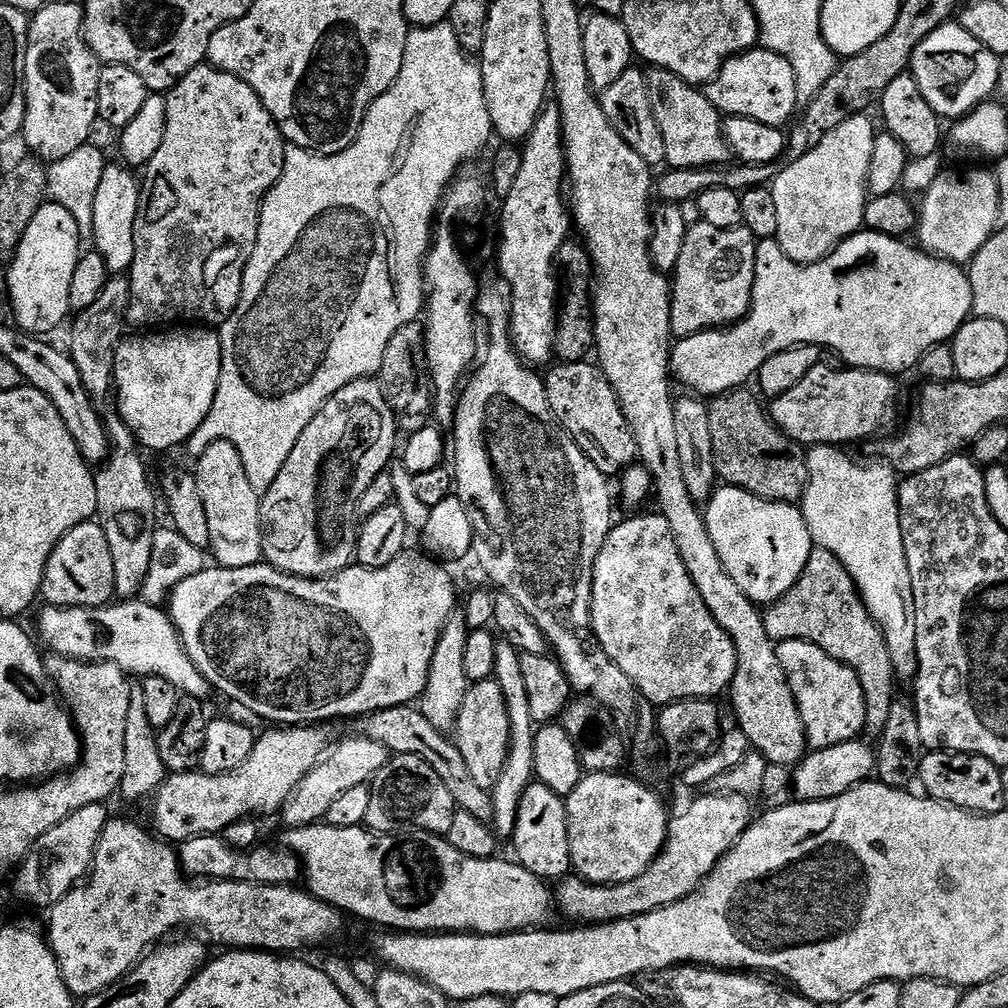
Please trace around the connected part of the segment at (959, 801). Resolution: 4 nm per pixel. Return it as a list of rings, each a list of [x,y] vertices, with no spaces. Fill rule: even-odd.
[[[928,750],[922,758],[918,784],[933,800],[949,804],[967,812],[989,816],[1005,811],[1002,802],[1001,765],[990,762],[985,756],[975,756],[969,752],[950,752],[947,750]]]

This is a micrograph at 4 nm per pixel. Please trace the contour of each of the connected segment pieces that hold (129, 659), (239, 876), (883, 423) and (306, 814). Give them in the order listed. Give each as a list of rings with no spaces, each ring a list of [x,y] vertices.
[[[124,598],[119,602],[113,602],[103,608],[54,608],[44,606],[40,612],[40,636],[44,639],[43,647],[51,650],[55,655],[68,656],[72,660],[86,660],[89,662],[99,662],[101,664],[113,664],[118,666],[123,672],[127,672],[129,677],[145,678],[156,677],[166,679],[170,685],[177,688],[184,696],[195,696],[197,698],[207,697],[210,692],[208,679],[198,670],[186,654],[184,644],[180,641],[180,635],[176,629],[171,615],[164,612],[155,603],[147,604],[144,598]]]
[[[223,835],[195,836],[179,845],[180,867],[184,875],[201,880],[244,880],[247,884],[295,885],[301,879],[300,861],[283,847],[257,846],[251,852],[238,852],[224,841]]]
[[[816,364],[814,370],[810,370],[810,374],[802,378],[802,382],[798,382],[798,386],[793,386],[791,390],[786,390],[786,394],[771,401],[770,415],[772,421],[780,427],[780,431],[801,446],[852,446],[848,444],[868,440],[871,436],[879,437],[897,427],[900,388],[896,385],[895,375],[867,372],[865,368],[847,366],[841,367],[839,372],[836,368],[827,368],[826,364]]]
[[[357,735],[357,740],[344,740],[341,744],[333,743],[328,751],[321,756],[320,761],[306,774],[294,790],[291,798],[284,803],[282,817],[288,828],[301,828],[304,824],[315,824],[323,821],[328,815],[334,798],[346,794],[354,786],[368,784],[376,777],[378,770],[386,766],[390,759],[388,747],[368,739],[367,736]]]

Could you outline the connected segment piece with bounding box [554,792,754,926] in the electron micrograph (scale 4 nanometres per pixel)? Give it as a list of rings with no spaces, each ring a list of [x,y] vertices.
[[[725,792],[723,794],[715,794],[716,796],[704,796],[708,794],[700,794],[696,801],[693,802],[692,805],[689,806],[685,812],[680,812],[671,817],[668,821],[668,837],[666,838],[666,842],[664,843],[664,848],[660,851],[660,855],[657,856],[656,861],[651,864],[644,873],[642,873],[638,878],[634,878],[630,882],[622,882],[621,884],[589,884],[587,880],[581,878],[579,875],[572,874],[567,878],[564,878],[559,881],[558,887],[560,889],[555,889],[554,892],[554,900],[558,905],[558,908],[561,908],[562,911],[565,912],[566,915],[569,916],[569,921],[572,922],[583,922],[585,925],[591,926],[594,924],[609,924],[610,922],[614,922],[615,920],[625,920],[626,918],[630,918],[631,916],[641,916],[642,914],[646,914],[647,912],[653,912],[654,910],[658,910],[659,908],[665,908],[666,906],[670,906],[674,902],[678,902],[679,900],[684,900],[688,895],[692,892],[696,891],[697,888],[700,887],[701,884],[704,883],[704,879],[709,876],[709,874],[716,869],[716,864],[724,857],[725,854],[736,844],[736,839],[742,835],[744,831],[748,829],[748,825],[752,823],[754,819],[754,811],[752,812],[752,804],[753,801],[746,796],[740,796],[737,792]]]

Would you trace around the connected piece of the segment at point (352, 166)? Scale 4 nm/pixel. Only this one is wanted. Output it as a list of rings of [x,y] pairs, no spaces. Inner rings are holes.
[[[445,22],[429,28],[413,27],[409,31],[406,54],[402,54],[402,70],[398,78],[390,90],[386,90],[386,94],[382,94],[369,106],[366,118],[358,130],[358,138],[350,147],[333,156],[322,156],[319,152],[308,152],[304,148],[285,147],[282,174],[260,206],[258,242],[244,268],[240,301],[232,317],[219,329],[222,374],[218,382],[218,394],[214,394],[214,406],[210,406],[210,414],[206,414],[202,426],[198,426],[198,430],[194,430],[186,442],[186,449],[192,458],[199,458],[214,442],[225,440],[238,450],[238,454],[242,454],[242,466],[246,466],[250,486],[254,486],[256,492],[262,494],[274,486],[274,478],[278,478],[278,470],[286,466],[286,458],[290,458],[290,450],[294,450],[298,438],[302,438],[302,430],[314,422],[324,403],[338,394],[342,386],[355,380],[375,377],[382,366],[386,346],[390,346],[390,338],[394,338],[402,326],[415,324],[421,319],[426,308],[424,261],[428,259],[428,250],[434,240],[432,219],[435,218],[436,211],[442,208],[442,201],[450,185],[465,167],[463,164],[474,159],[493,136],[490,114],[486,110],[482,70],[479,63],[464,51],[458,38],[454,38],[454,30]]]

